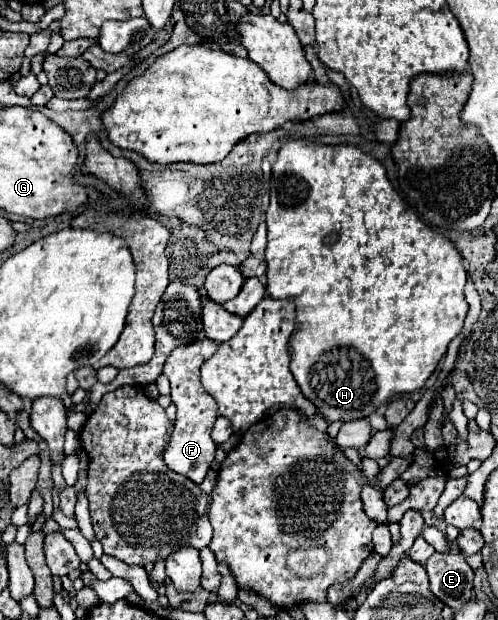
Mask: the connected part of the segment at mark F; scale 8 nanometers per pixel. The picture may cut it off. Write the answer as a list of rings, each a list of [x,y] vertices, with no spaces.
[[[203,339],[193,345],[185,345],[181,349],[175,349],[163,367],[163,373],[171,381],[171,401],[177,407],[175,429],[173,429],[167,449],[163,453],[163,459],[171,471],[189,477],[193,483],[201,483],[205,479],[211,463],[215,461],[215,451],[217,451],[217,445],[211,439],[211,431],[213,431],[213,425],[217,419],[217,403],[203,389],[203,385],[199,381],[199,369],[215,353],[215,349],[217,349],[217,345],[211,339]]]

